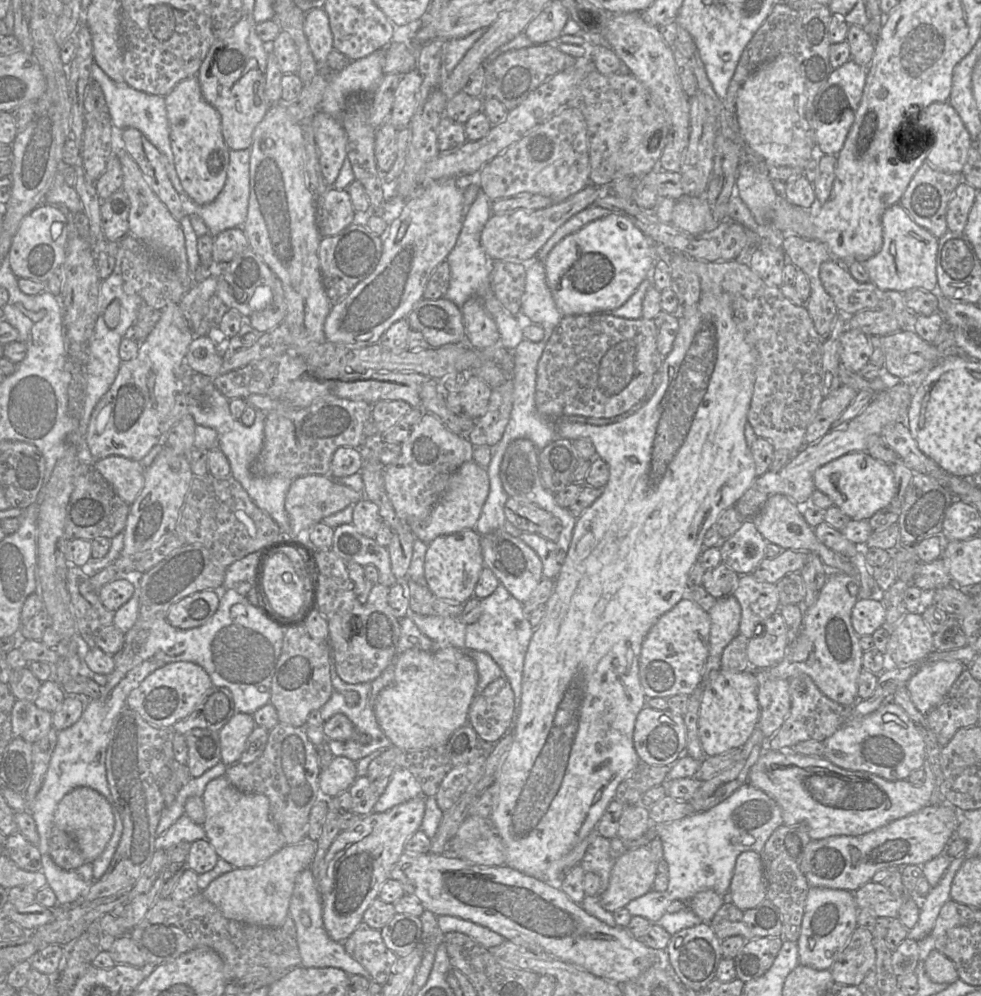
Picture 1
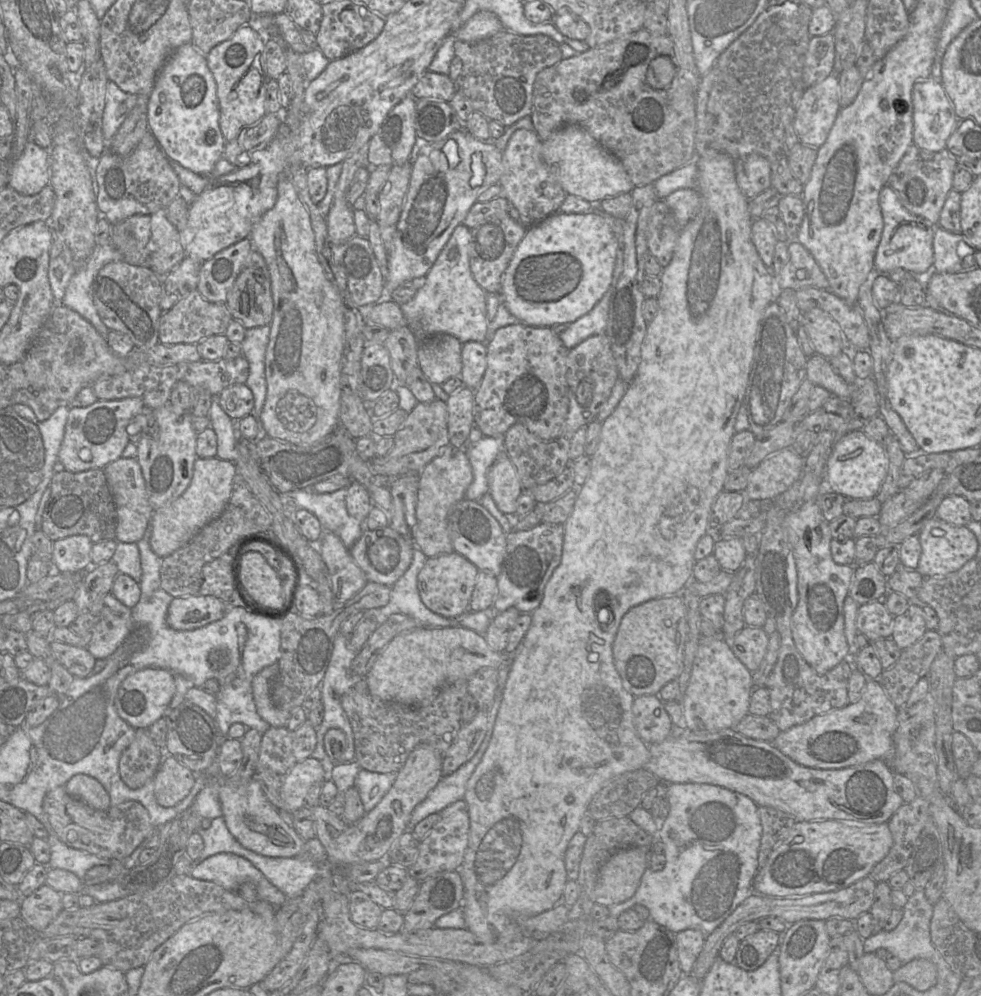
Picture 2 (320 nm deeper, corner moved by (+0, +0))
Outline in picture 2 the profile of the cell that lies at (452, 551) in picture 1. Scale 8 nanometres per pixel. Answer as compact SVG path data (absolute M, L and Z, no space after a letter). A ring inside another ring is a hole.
M453 551L427 558L417 575L417 589L423 604L432 612L455 619L469 609L469 603L479 570L462 555Z

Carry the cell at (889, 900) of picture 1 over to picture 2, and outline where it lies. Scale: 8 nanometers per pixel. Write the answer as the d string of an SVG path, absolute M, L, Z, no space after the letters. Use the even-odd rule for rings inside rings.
M866 876L852 885L837 891L804 896L770 897L751 892L723 923L706 937L704 947L689 975L703 980L713 962L719 956L720 949L726 938L747 922L758 922L765 917L776 917L786 924L794 924L798 921L809 919L826 921L830 918L845 918L855 921L860 915L870 911L874 900L876 884L877 882L870 876Z

